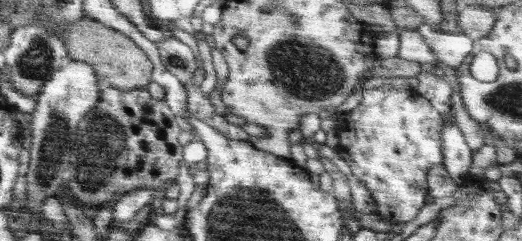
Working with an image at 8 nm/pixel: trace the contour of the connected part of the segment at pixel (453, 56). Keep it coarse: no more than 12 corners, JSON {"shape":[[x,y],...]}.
{"shape":[[435,30],[417,32],[436,62],[458,67],[474,43],[465,33]]}

